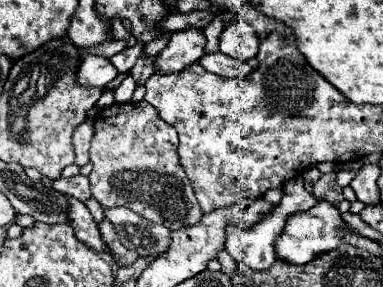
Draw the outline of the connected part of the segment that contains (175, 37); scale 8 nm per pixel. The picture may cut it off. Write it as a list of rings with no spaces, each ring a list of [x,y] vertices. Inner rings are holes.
[[[199,28],[173,32],[167,46],[155,56],[155,72],[157,74],[181,72],[183,68],[195,64],[203,56],[203,46],[205,34]]]

